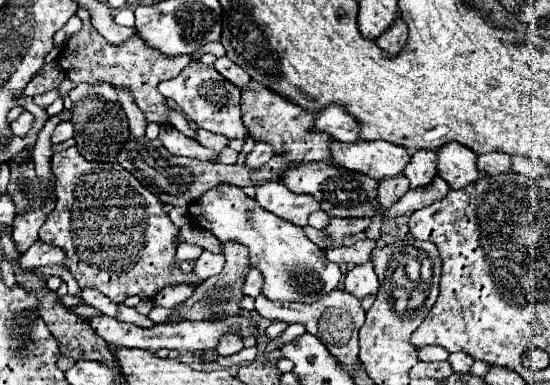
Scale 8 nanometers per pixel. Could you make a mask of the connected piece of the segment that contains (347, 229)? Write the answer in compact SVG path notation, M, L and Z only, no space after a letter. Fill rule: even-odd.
M333 217L329 221L329 225L325 227L325 233L331 237L335 247L343 245L343 239L347 235L355 235L359 231L365 231L369 227L371 219L341 219L341 217Z

